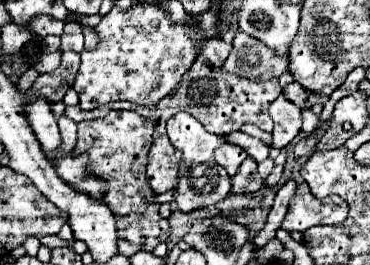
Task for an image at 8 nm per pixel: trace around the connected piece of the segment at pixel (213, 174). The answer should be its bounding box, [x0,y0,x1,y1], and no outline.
[167,112,231,212]

